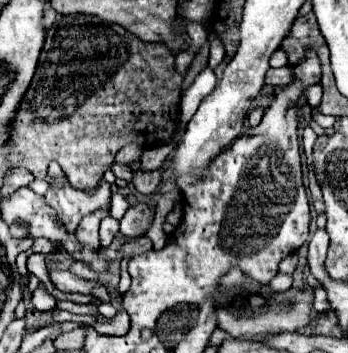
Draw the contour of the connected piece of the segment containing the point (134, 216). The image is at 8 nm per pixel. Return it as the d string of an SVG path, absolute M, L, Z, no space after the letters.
M137 204L133 208L129 208L125 212L125 216L121 218L121 234L123 236L131 236L137 238L141 234L145 234L151 226L151 210L145 204Z

